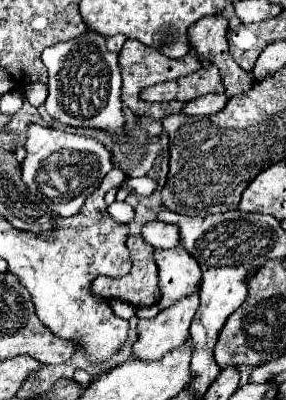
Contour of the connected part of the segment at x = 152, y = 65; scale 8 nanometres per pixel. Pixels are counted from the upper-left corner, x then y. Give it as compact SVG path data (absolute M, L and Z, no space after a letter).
M127 39L123 49L121 49L121 55L119 55L119 69L121 69L121 77L123 77L123 89L121 89L121 99L123 103L139 117L151 117L151 119L163 119L171 113L179 113L181 105L183 103L147 103L141 99L141 91L145 87L151 87L159 81L171 81L171 79L177 79L181 75L187 75L187 73L193 73L195 69L199 69L201 63L193 57L193 51L189 53L189 61L175 61L155 49L149 49L145 47L141 41L137 39Z

